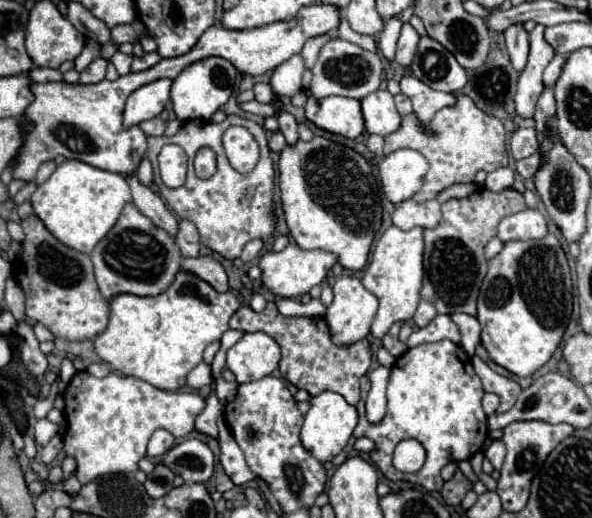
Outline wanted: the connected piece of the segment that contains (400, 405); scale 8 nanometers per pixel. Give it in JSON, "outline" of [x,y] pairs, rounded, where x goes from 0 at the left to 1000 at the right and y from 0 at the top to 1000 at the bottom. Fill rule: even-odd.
{"outline":[[[762,656],[691,672],[677,691],[671,691],[671,699],[660,710],[650,807],[637,819],[623,819],[617,803],[617,788],[603,788],[606,819],[596,842],[600,846],[620,842],[633,853],[637,865],[627,873],[627,888],[657,927],[664,931],[688,927],[728,950],[745,946],[748,938],[748,927],[742,919],[745,903],[762,888],[789,888],[813,869],[826,838],[823,803],[813,784],[813,768],[819,757],[813,749],[813,734],[799,714],[796,691],[785,683],[785,699],[782,699],[775,683],[785,680],[779,676],[775,664]],[[779,722],[782,722],[782,741],[779,741]],[[681,846],[704,846],[721,869],[721,888],[718,900],[711,903],[711,915],[698,915],[698,919],[681,915],[660,900],[664,865]]]}

